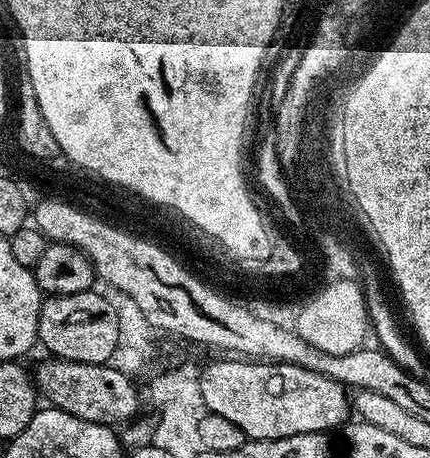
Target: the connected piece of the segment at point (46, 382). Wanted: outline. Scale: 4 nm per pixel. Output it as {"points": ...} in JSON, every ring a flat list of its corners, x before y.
{"points":[[56,357,46,358,46,363,41,363,35,371,35,383,40,394,46,395,48,402,60,411,71,413,83,421,92,423,103,423,106,425,125,425,138,414,137,409,137,387,130,376,124,375,109,365,109,363,80,363,70,359,59,359]]}

